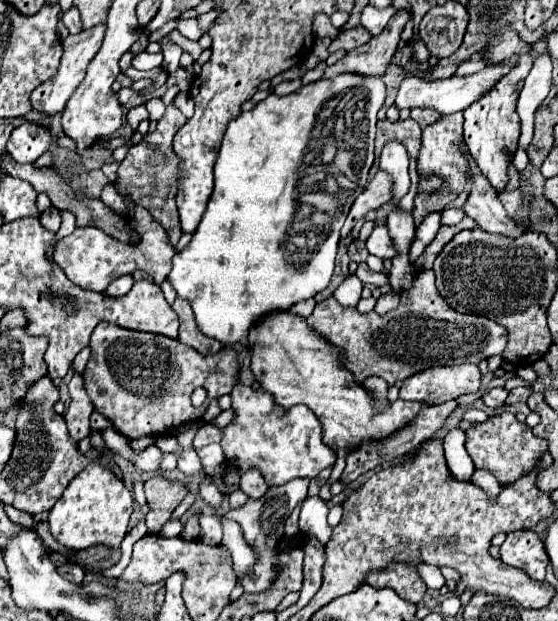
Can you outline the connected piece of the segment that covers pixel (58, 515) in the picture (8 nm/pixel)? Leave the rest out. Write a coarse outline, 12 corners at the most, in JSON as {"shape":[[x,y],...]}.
{"shape":[[92,463],[50,509],[50,533],[72,551],[118,549],[132,493]]}

